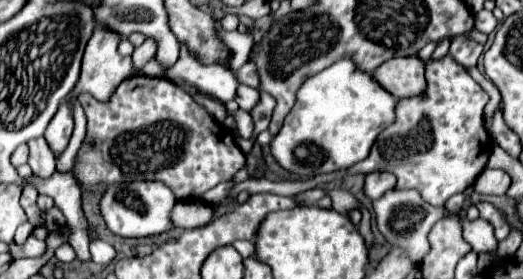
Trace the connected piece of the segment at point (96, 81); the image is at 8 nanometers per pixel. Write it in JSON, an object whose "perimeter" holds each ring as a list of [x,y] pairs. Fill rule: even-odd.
{"perimeter":[[[96,28],[94,30],[92,38],[88,40],[86,52],[84,52],[80,80],[78,80],[76,88],[70,92],[70,96],[78,96],[80,92],[90,92],[94,98],[98,98],[102,102],[110,100],[110,96],[118,90],[118,84],[122,84],[130,76],[130,72],[134,72],[132,60],[118,54],[120,40],[122,40],[122,36],[118,36],[118,32],[110,32],[110,28]]]}

